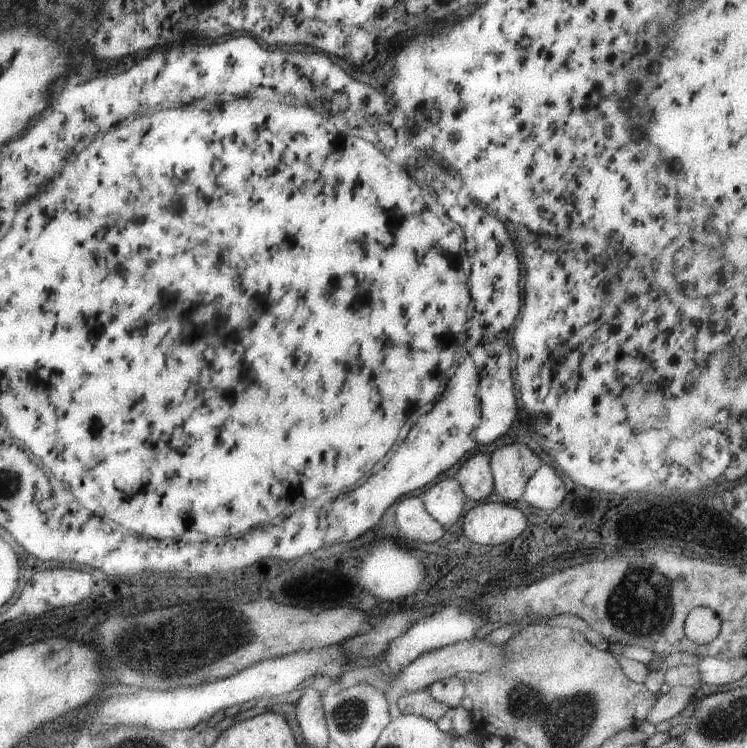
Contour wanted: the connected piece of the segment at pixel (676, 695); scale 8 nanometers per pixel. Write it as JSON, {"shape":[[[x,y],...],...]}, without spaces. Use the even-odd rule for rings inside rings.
{"shape":[[[672,687],[670,692],[657,698],[645,720],[656,725],[679,715],[692,700],[696,690],[691,687]]]}

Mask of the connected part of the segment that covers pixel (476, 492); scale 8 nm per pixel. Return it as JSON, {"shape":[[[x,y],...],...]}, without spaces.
{"shape":[[[476,454],[468,462],[464,462],[454,478],[474,504],[488,498],[492,494],[492,488],[495,488],[490,472],[490,456],[486,454]]]}

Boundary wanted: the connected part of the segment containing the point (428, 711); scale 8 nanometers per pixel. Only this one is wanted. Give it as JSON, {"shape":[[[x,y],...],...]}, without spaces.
{"shape":[[[431,688],[416,693],[404,694],[397,700],[403,715],[421,715],[431,720],[437,721],[442,718],[450,708],[436,700],[431,692]]]}

